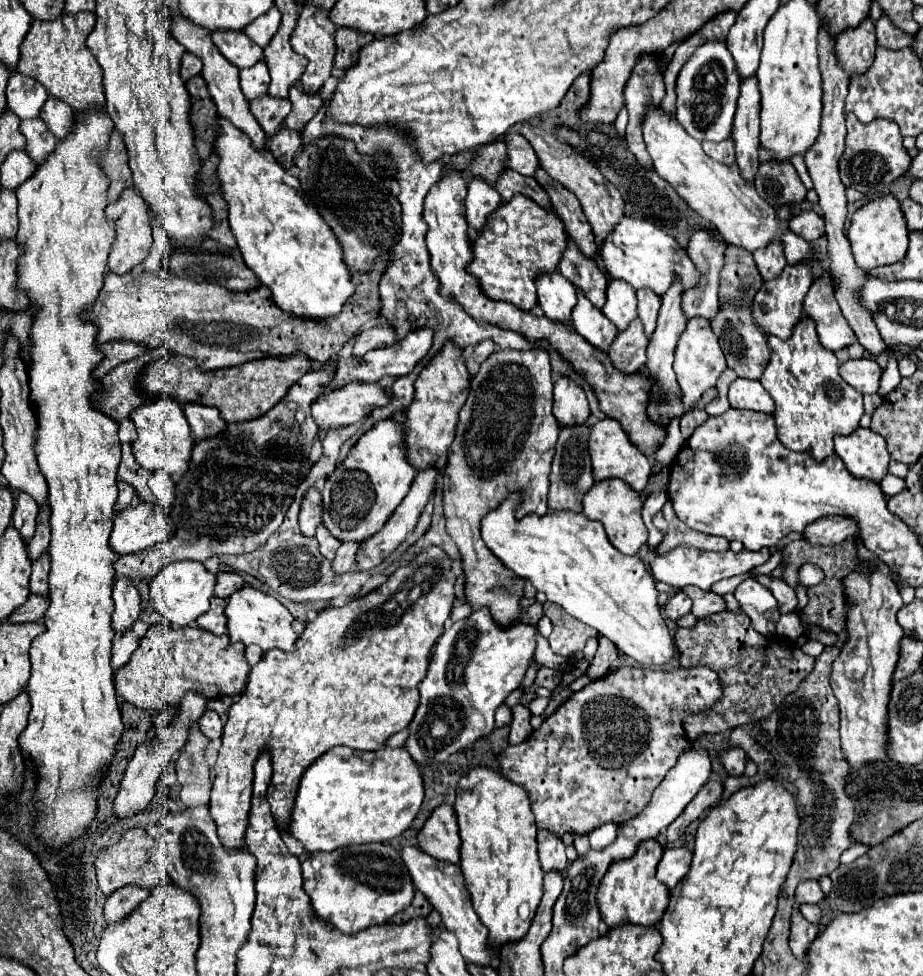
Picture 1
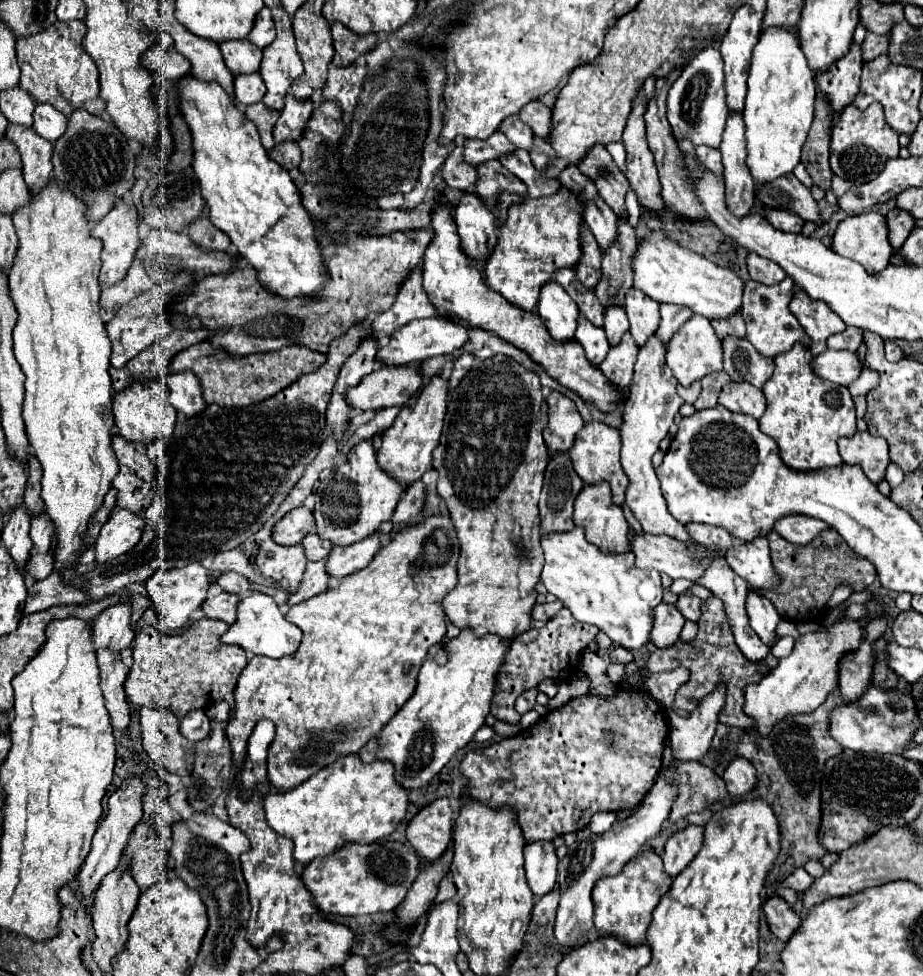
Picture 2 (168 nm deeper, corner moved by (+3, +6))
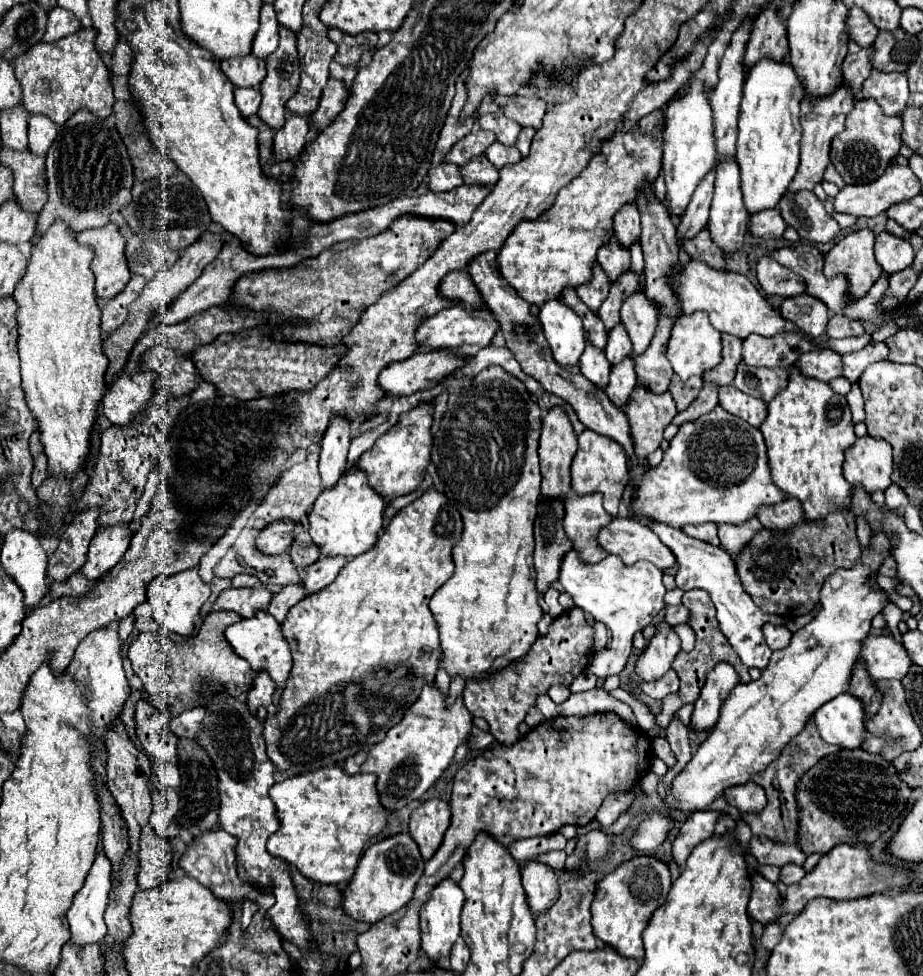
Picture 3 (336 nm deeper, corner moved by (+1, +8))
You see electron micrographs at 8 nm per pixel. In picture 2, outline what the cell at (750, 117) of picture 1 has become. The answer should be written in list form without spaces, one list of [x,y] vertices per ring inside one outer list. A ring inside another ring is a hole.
[[[742,114],[728,116],[720,152],[724,164],[726,206],[736,218],[744,218],[754,206],[754,188],[750,186],[750,174],[746,174],[746,140]]]

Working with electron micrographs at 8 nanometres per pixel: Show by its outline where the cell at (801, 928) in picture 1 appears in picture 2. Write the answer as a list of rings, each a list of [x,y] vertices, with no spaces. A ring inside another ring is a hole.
[[[770,896],[762,904],[762,910],[764,910],[766,924],[770,926],[772,934],[776,938],[780,938],[782,942],[788,942],[790,936],[794,934],[794,930],[800,926],[800,918],[792,912],[788,902],[782,900],[780,896]]]

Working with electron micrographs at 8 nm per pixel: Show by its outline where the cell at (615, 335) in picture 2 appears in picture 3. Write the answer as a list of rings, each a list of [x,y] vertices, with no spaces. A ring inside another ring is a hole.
[[[618,324],[608,336],[606,358],[610,364],[618,364],[628,354],[632,354],[632,342],[628,340],[628,332],[624,332],[624,324]]]

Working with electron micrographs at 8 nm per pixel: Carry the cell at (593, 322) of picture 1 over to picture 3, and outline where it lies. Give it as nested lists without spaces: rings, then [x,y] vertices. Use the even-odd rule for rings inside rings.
[[[588,344],[588,348],[584,348],[584,356],[580,356],[580,372],[594,382],[596,386],[604,388],[608,384],[608,374],[610,374],[610,364],[604,358],[604,350],[602,348],[592,348],[592,344]]]

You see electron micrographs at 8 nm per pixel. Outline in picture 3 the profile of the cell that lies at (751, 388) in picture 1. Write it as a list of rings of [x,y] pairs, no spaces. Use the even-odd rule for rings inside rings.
[[[724,386],[724,388],[720,388],[720,396],[718,396],[718,398],[720,398],[720,406],[722,406],[724,410],[728,410],[728,412],[734,414],[734,416],[744,418],[748,424],[752,424],[752,426],[756,426],[756,428],[762,424],[762,420],[764,420],[766,414],[768,414],[764,402],[756,400],[754,396],[748,396],[748,394],[744,394],[744,392],[740,392],[740,390],[734,388],[734,386]]]

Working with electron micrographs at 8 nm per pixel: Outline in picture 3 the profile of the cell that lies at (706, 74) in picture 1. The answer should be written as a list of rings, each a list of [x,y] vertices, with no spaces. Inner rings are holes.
[[[694,78],[684,94],[672,98],[666,104],[662,168],[666,176],[666,206],[670,214],[684,214],[694,188],[716,164],[716,144],[712,144],[710,92],[702,84],[704,82]]]

